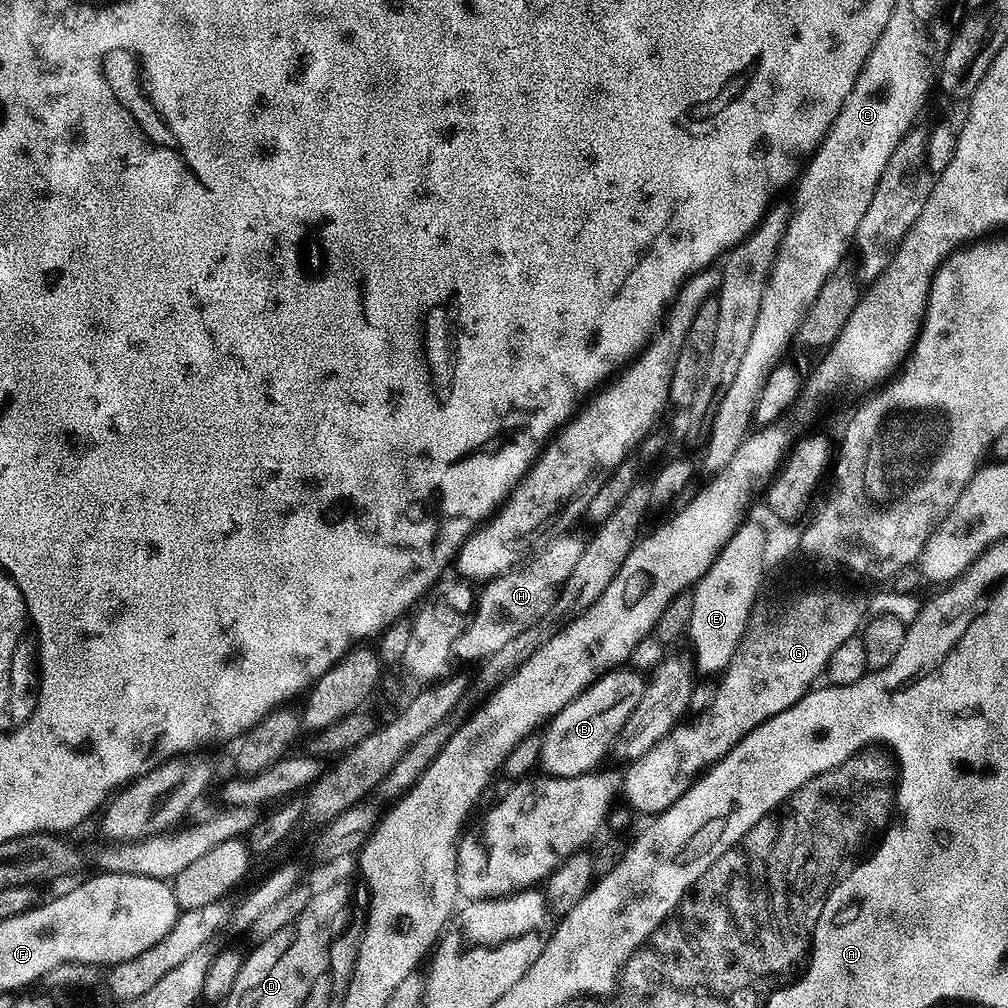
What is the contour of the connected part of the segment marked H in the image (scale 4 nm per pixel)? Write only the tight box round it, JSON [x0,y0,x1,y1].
[454,535,585,662]

